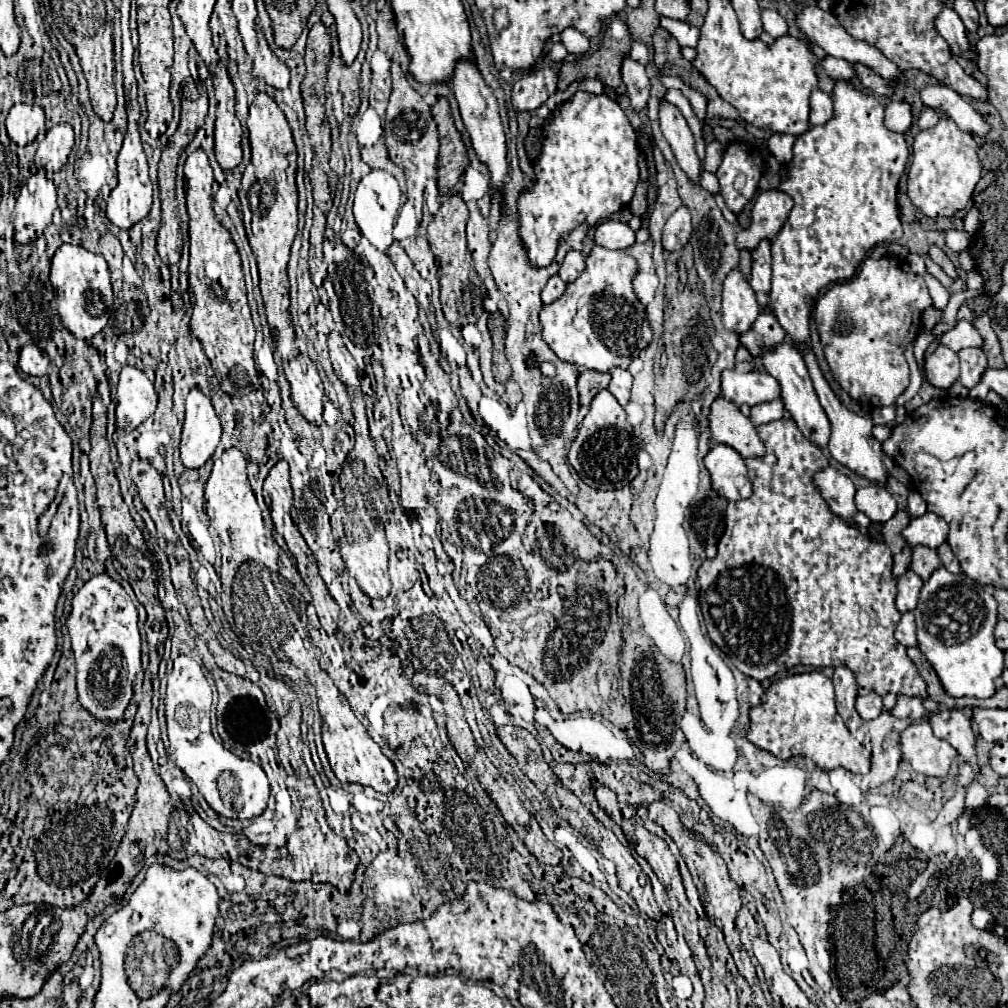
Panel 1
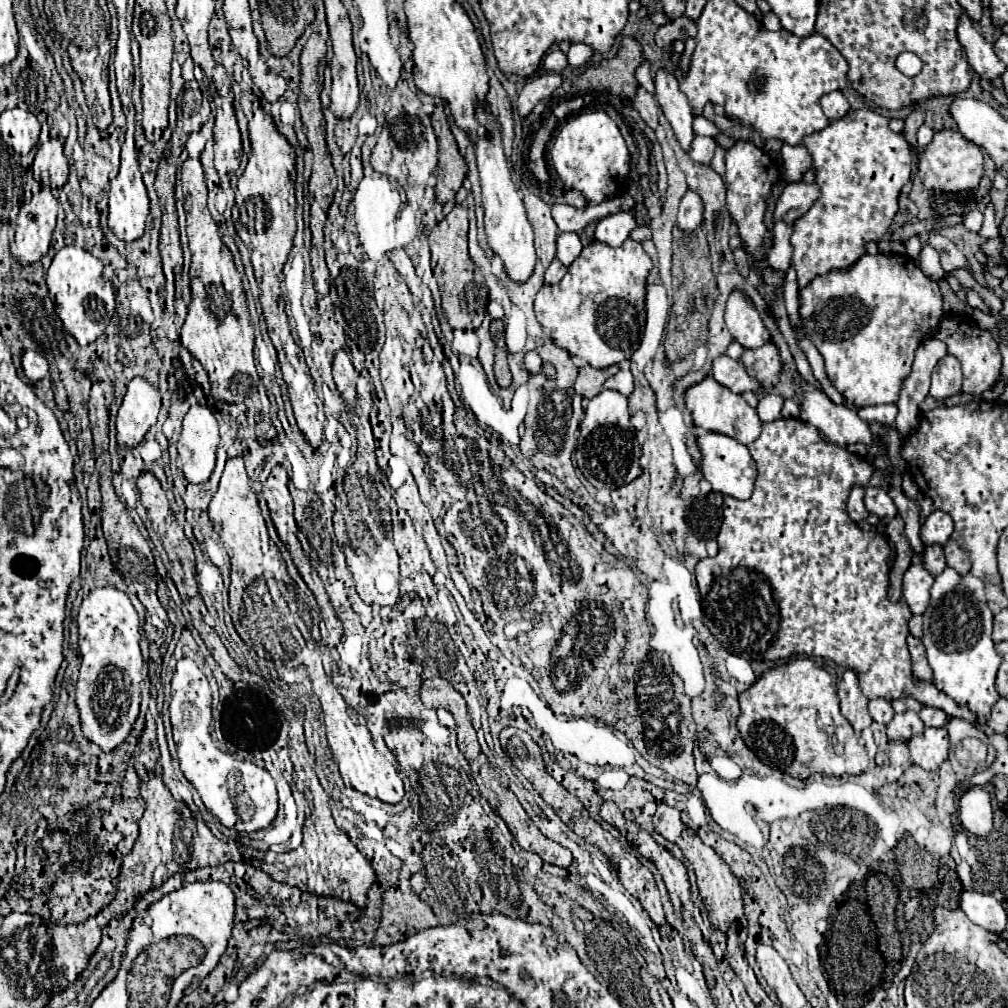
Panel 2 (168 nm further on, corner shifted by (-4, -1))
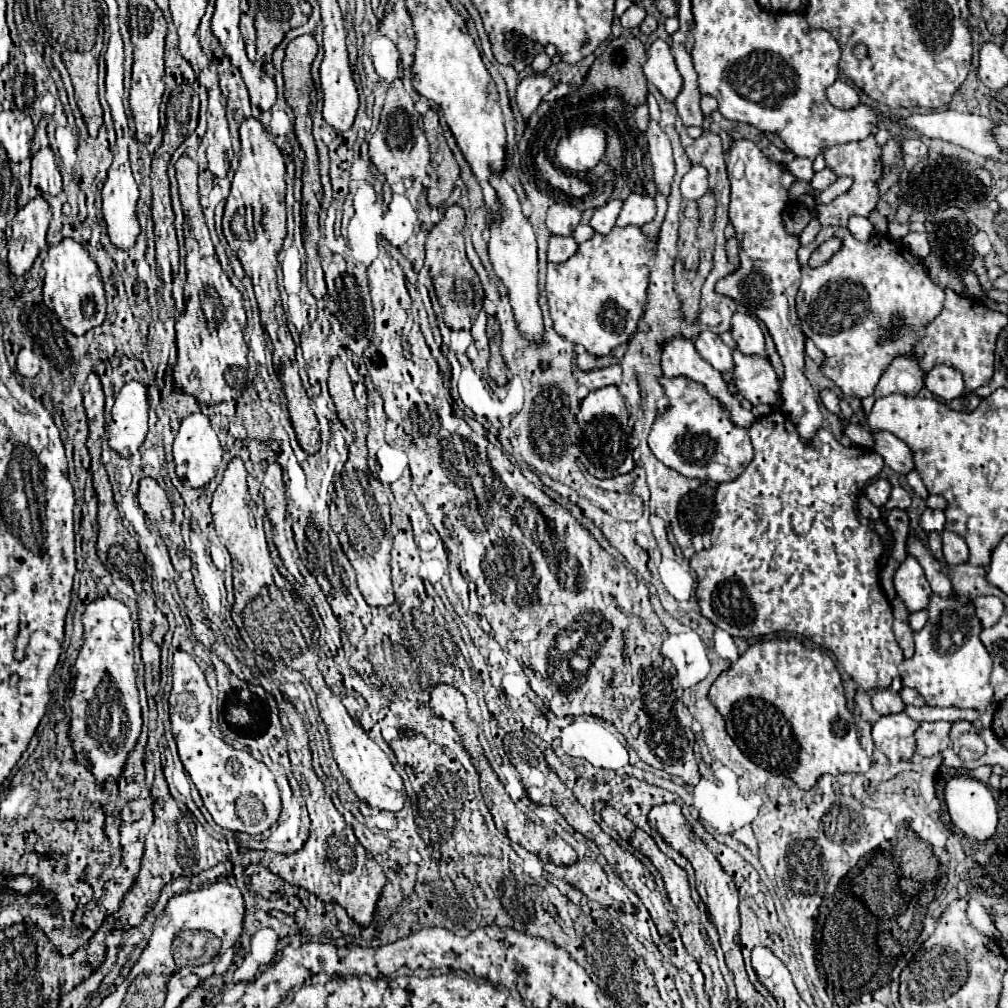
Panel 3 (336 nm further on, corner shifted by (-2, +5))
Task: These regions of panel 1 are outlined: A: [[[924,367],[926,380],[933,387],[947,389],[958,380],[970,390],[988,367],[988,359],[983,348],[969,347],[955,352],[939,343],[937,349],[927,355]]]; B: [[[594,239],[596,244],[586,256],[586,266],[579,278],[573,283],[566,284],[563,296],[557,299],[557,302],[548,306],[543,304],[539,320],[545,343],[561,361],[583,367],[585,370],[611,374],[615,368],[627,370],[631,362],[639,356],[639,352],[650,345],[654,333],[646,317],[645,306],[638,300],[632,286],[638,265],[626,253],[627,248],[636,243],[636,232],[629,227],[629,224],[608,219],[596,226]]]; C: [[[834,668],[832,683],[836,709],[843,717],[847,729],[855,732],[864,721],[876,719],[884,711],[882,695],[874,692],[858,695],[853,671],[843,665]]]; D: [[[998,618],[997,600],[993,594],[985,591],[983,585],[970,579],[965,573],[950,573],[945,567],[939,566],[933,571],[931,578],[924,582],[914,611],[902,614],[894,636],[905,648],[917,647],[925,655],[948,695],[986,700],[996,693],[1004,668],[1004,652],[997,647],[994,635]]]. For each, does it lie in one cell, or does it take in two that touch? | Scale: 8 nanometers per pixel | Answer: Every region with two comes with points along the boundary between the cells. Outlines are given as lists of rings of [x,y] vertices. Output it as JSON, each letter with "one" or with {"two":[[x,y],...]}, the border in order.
{"A":{"two":[[958,352],[959,366],[958,380]]},"B":{"two":[[595,244],[600,244],[607,248],[625,250]]},"C":{"two":[[858,695],[855,698],[855,709],[863,721]]},"D":{"two":[[912,612],[916,626],[916,646]]}}

